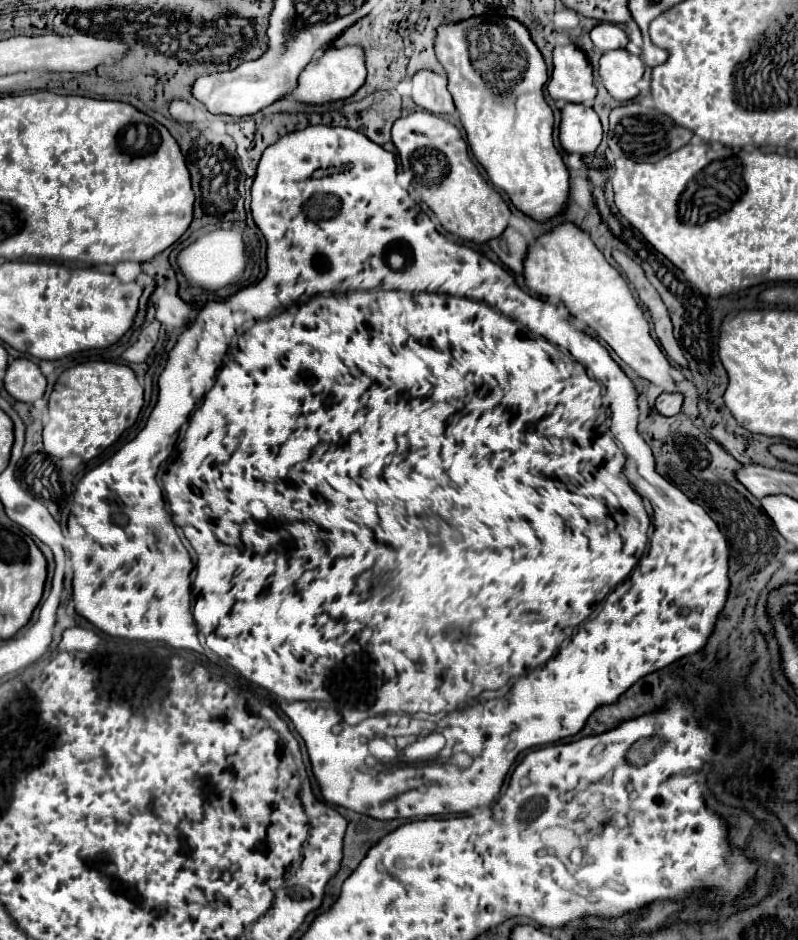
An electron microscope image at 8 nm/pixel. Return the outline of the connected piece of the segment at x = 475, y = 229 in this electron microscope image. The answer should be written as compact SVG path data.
M416 111L398 119L392 127L392 143L398 151L402 169L412 175L412 187L434 211L440 225L472 243L486 243L508 227L510 209L500 193L480 175L468 155L462 133L438 115Z

